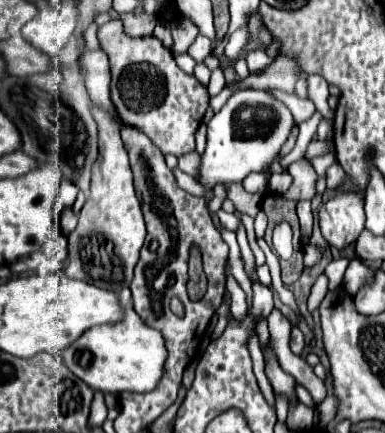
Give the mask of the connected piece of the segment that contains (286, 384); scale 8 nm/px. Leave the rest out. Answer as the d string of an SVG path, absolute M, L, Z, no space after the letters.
M269 347L267 353L265 353L265 373L267 373L267 377L269 377L275 393L285 393L285 395L289 397L289 401L297 401L297 397L295 397L295 393L293 393L293 389L295 389L297 383L295 383L295 379L293 379L291 375L287 375L287 373L279 367L279 363L277 363L271 347Z

